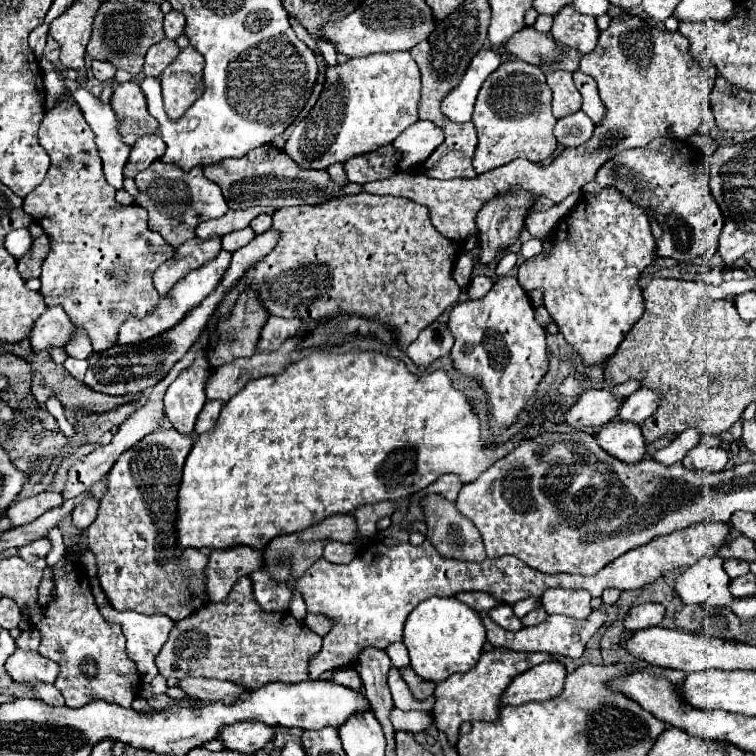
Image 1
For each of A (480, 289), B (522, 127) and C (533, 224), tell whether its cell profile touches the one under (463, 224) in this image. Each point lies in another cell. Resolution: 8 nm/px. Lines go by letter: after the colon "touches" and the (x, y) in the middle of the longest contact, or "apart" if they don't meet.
A: apart
B: touches (508, 163)
C: touches (567, 196)

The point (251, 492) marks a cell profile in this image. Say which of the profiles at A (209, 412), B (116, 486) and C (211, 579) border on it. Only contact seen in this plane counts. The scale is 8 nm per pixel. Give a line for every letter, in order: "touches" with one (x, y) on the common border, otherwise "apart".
A: touches (215, 422)
B: touches (177, 505)
C: touches (236, 545)

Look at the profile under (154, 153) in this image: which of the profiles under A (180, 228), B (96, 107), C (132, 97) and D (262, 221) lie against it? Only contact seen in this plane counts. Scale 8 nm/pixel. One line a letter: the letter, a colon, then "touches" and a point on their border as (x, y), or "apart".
A: touches (146, 167)
B: touches (125, 163)
C: touches (144, 135)
D: apart

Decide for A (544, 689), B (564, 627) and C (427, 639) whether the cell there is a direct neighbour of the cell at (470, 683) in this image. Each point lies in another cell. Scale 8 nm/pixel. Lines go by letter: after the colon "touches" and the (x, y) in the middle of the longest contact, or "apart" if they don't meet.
A: touches (521, 673)
B: touches (526, 651)
C: touches (461, 672)

